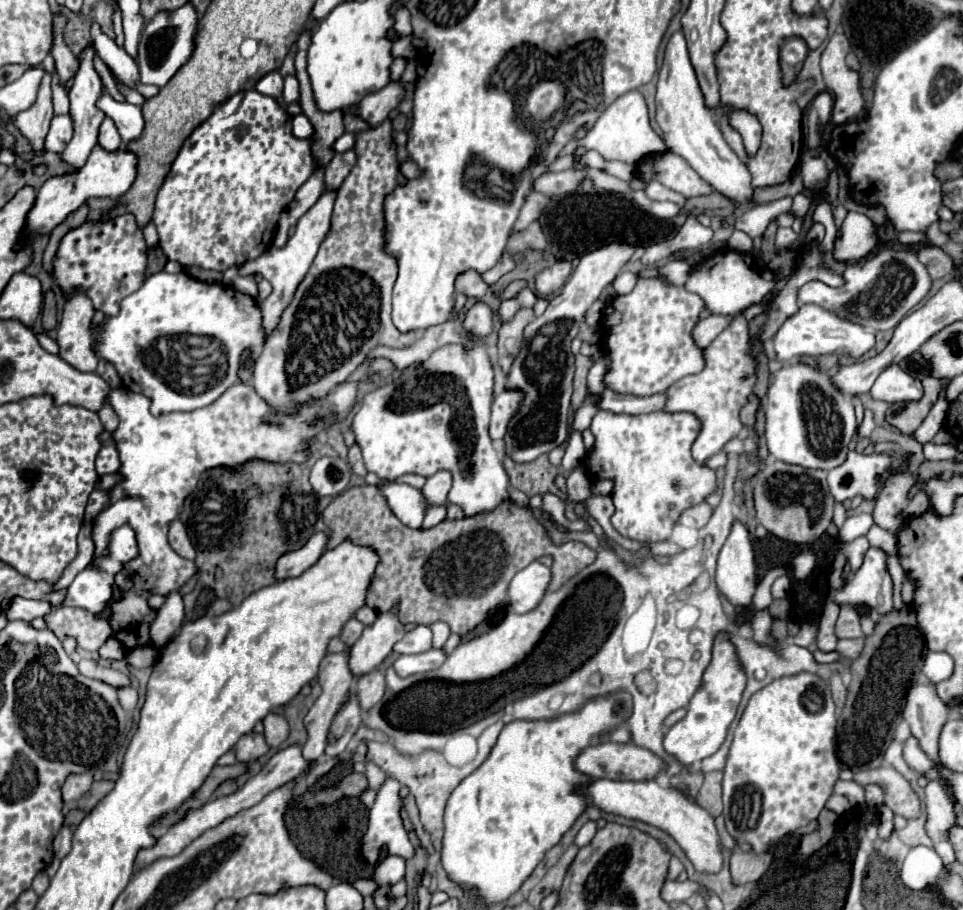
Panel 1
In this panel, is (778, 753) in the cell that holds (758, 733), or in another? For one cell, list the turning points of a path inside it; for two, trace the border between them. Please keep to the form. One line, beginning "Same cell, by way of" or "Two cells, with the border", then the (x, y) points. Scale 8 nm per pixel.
Same cell, by way of (768, 743)

